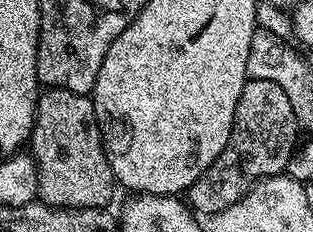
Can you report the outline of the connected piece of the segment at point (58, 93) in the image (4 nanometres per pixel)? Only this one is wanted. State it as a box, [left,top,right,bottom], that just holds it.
[28,88,116,209]

